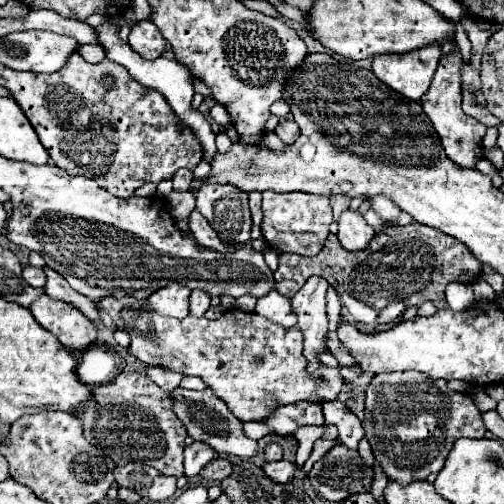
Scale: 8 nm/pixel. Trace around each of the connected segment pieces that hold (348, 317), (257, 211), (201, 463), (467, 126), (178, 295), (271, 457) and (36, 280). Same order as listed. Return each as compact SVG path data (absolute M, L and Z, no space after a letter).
M413 221L405 227L387 227L375 233L371 245L355 253L343 249L333 233L315 257L283 253L279 255L279 269L273 273L273 281L275 291L291 299L309 277L325 277L339 293L343 321L363 333L377 333L397 323L407 307L417 307L421 301L445 301L443 291L449 283L471 283L479 273L481 263L461 241Z
M253 191L249 193L249 209L251 209L251 215L253 215L253 225L261 225L261 193L259 191Z
M191 443L185 447L185 477L197 477L201 469L213 459L213 449L203 443Z
M455 51L449 57L443 57L433 83L429 87L429 91L421 97L421 105L427 113L427 117L431 119L433 127L439 133L439 139L443 143L443 149L447 153L447 157L451 161L455 161L461 167L475 167L475 161L483 155L481 151L481 141L485 137L485 129L483 125L479 125L479 121L475 121L473 117L467 117L461 111L461 87L459 87L459 67L461 67L461 55L459 51Z
M171 283L171 285L155 291L147 301L157 313L183 319L189 315L189 295L191 295L191 291L185 285Z
M271 441L271 443L267 443L263 455L265 455L265 461L281 461L283 449L281 449L279 443L273 443L273 441Z
M25 267L23 269L23 279L27 281L27 285L31 287L43 287L45 285L45 271L37 269L37 267Z

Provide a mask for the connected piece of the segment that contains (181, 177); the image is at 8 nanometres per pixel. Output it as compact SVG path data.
M179 169L173 177L173 189L175 191L187 191L193 181L193 171L191 169Z

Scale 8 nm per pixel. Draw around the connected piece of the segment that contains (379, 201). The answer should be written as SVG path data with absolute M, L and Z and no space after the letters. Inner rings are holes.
M377 195L377 197L371 197L371 209L375 213L379 213L379 217L383 217L385 221L393 221L401 211L393 205L393 201L389 197L383 197L383 195Z

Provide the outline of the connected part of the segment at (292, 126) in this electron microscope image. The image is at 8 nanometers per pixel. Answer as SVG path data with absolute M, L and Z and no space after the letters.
M287 119L285 123L279 123L279 125L275 127L275 133L277 133L277 137L279 137L285 145L291 145L291 143L299 137L299 127L297 127L295 121Z

